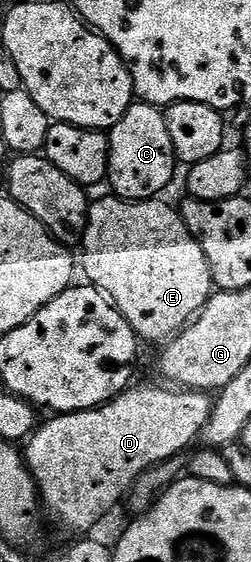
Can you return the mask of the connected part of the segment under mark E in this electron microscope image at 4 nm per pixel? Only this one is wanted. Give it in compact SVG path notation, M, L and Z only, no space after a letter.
M115 195L107 196L101 201L93 200L88 207L88 222L82 242L82 273L128 320L141 342L167 343L195 318L214 292L206 255L190 235L179 212L173 206L171 209L164 199L123 201Z

